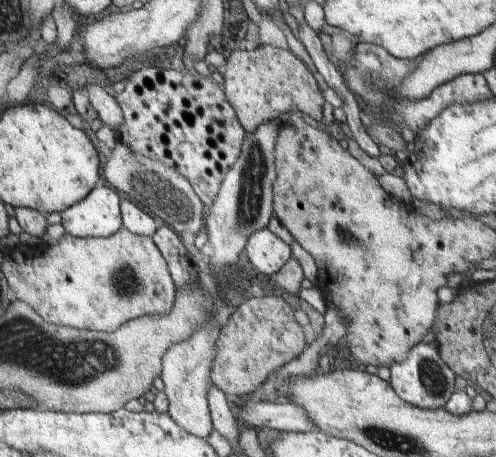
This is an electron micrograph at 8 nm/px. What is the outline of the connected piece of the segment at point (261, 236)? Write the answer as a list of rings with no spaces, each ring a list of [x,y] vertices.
[[[269,228],[259,230],[251,236],[247,244],[248,260],[261,278],[269,278],[279,273],[291,259],[291,246],[285,244]]]

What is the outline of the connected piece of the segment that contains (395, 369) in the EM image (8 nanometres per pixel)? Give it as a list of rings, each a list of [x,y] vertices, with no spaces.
[[[435,342],[427,344],[418,343],[407,352],[407,358],[401,362],[393,362],[387,366],[389,370],[389,384],[395,395],[409,406],[423,408],[423,410],[435,410],[441,408],[450,401],[451,394],[455,392],[453,380],[454,372],[447,367],[439,353]]]

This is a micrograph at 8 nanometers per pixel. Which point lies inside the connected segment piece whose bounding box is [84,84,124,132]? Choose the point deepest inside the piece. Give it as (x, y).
(107, 108)

